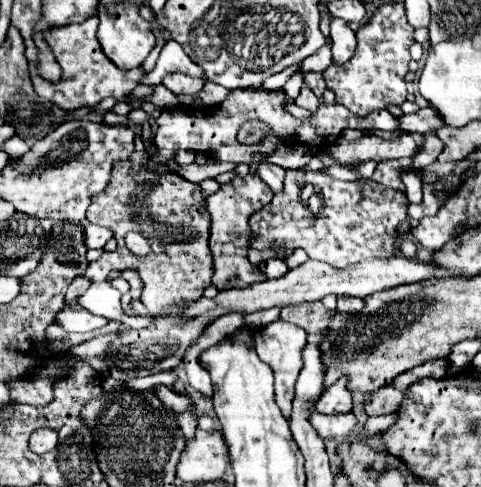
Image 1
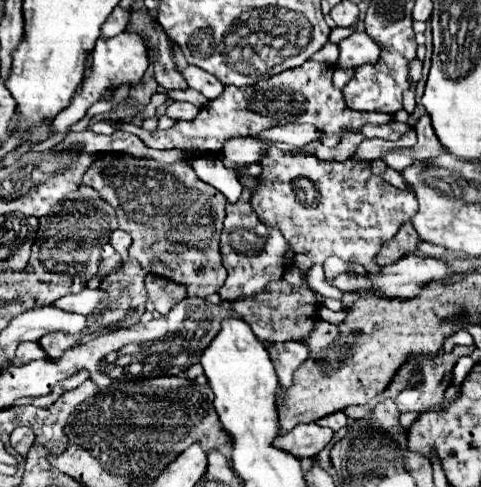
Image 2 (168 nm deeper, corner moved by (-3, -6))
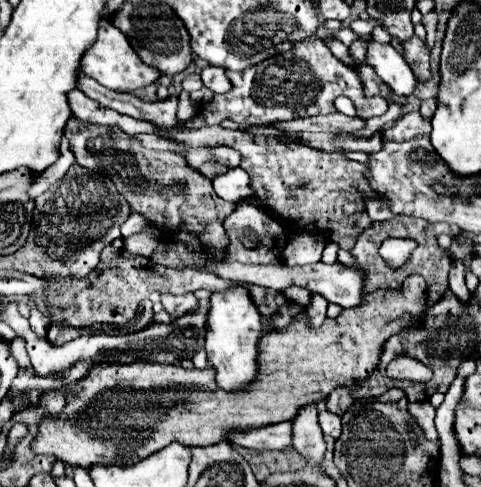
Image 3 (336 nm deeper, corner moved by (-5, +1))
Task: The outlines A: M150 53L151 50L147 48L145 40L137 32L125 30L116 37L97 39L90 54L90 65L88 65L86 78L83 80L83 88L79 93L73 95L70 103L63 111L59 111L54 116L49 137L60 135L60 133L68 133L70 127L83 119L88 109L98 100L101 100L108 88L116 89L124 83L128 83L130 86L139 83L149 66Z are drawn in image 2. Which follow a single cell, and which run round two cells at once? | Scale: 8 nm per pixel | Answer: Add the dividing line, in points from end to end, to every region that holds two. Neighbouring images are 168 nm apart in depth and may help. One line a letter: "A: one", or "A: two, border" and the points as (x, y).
A: one

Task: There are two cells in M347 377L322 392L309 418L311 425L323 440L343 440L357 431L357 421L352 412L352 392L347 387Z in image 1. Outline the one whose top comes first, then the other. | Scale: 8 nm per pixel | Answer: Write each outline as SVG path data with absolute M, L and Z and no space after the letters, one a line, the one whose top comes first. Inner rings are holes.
M340 377L335 384L322 392L315 408L323 415L352 412L352 392L347 387L347 377Z
M314 410L314 412L311 412L309 420L323 440L327 439L327 437L333 440L343 440L357 431L357 421L353 412L323 415Z

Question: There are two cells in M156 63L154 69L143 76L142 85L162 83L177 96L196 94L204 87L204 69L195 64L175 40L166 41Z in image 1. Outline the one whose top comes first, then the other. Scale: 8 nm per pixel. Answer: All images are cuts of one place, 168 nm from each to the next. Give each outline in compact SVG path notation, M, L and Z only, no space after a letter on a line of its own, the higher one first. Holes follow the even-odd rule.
M175 40L166 41L156 63L154 69L143 76L142 85L159 85L170 73L181 73L206 80L204 69L195 64Z
M170 73L163 78L162 84L174 95L191 95L201 91L204 80L181 73Z

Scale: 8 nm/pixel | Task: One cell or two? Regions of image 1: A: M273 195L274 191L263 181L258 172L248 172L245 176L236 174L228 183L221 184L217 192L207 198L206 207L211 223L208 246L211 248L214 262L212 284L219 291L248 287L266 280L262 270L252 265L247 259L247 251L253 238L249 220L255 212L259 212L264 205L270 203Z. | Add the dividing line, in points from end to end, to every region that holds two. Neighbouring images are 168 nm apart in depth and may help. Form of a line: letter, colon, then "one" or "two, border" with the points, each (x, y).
A: one

